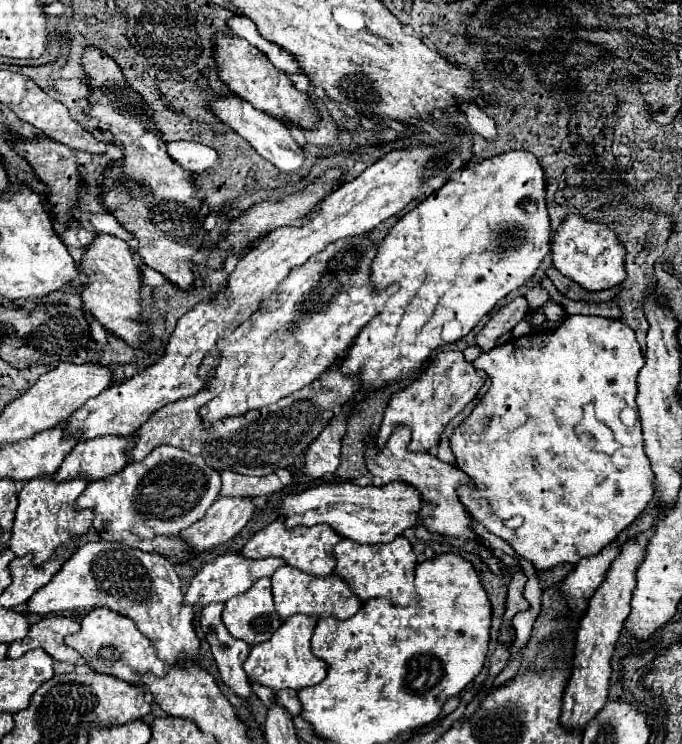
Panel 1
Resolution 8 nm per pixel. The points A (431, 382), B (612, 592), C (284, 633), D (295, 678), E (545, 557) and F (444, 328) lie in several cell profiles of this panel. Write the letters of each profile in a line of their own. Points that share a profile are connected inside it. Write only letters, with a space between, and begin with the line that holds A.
A
B
C D
E
F

